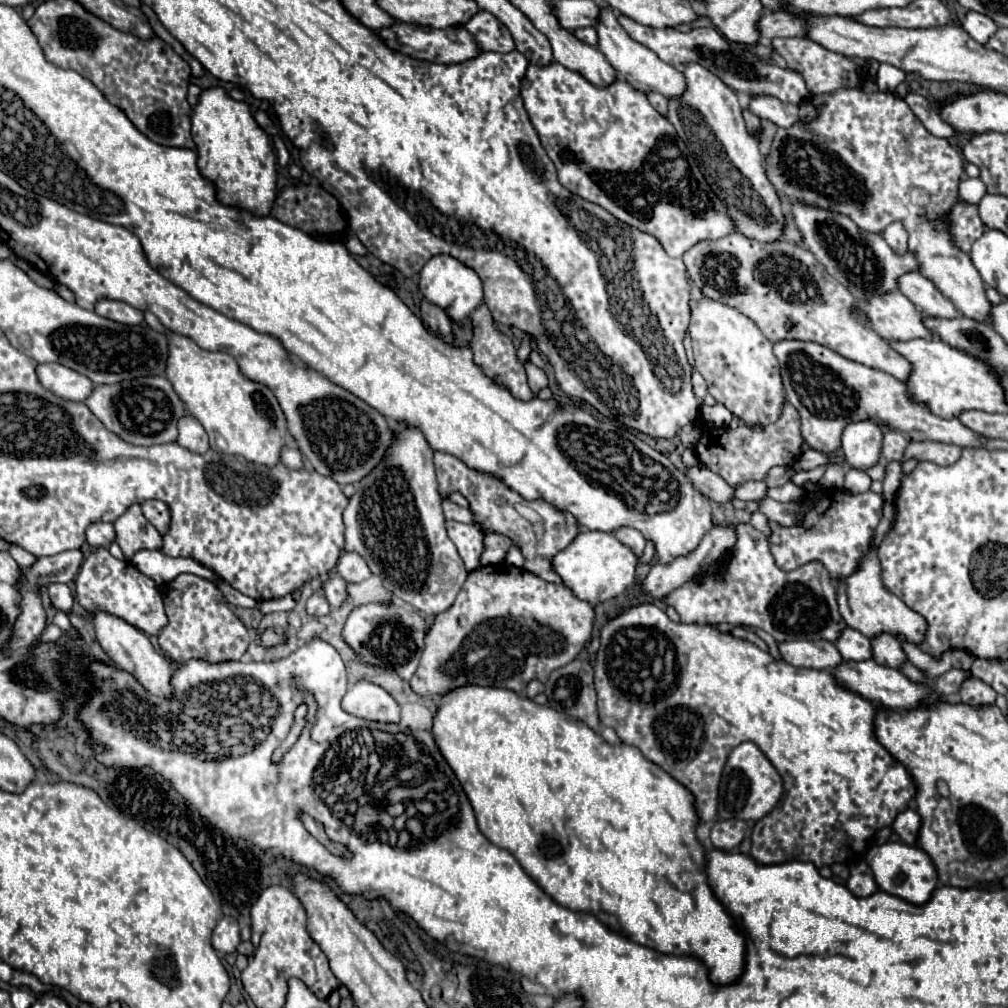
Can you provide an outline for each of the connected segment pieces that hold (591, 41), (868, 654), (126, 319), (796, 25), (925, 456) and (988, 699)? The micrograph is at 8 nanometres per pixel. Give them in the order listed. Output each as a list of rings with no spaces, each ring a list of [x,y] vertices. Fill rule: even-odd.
[[[583,27],[583,29],[575,29],[573,31],[577,35],[577,39],[581,39],[583,43],[595,47],[597,45],[597,31],[593,27]]]
[[[847,627],[841,633],[835,647],[839,649],[839,653],[845,661],[867,661],[873,657],[871,641],[865,639],[865,635],[861,635],[859,631],[853,631],[851,627]]]
[[[101,299],[95,307],[95,313],[107,319],[113,319],[117,323],[125,325],[137,325],[143,321],[143,313],[123,301],[113,301],[113,299]]]
[[[763,11],[757,27],[759,27],[761,37],[767,37],[767,39],[805,37],[805,21],[801,17],[785,13],[785,11],[777,11],[777,13]]]
[[[909,443],[905,459],[915,457],[919,461],[933,461],[937,465],[953,465],[961,457],[961,449],[947,443]]]
[[[967,679],[959,691],[959,697],[963,703],[967,705],[993,705],[995,703],[995,689],[989,687],[987,683],[983,683],[981,679]]]

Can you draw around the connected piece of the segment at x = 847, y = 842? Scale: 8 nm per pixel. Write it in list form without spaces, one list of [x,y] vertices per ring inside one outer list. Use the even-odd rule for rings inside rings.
[[[651,603],[629,607],[625,613],[621,613],[617,619],[609,621],[601,629],[601,649],[597,651],[597,659],[595,659],[595,691],[597,691],[597,705],[599,705],[601,723],[605,727],[613,727],[623,743],[637,747],[649,761],[663,767],[675,781],[679,781],[681,785],[685,785],[691,791],[691,795],[695,797],[695,809],[697,809],[697,815],[699,815],[699,823],[707,823],[707,821],[713,821],[717,817],[717,795],[719,795],[721,771],[723,771],[731,750],[735,749],[739,743],[743,743],[743,739],[749,739],[749,741],[753,739],[753,743],[759,745],[759,749],[767,755],[767,759],[775,765],[775,769],[783,777],[785,797],[771,811],[771,815],[767,813],[753,827],[751,857],[757,863],[769,865],[769,863],[783,863],[783,861],[793,861],[795,859],[795,861],[813,861],[815,867],[821,869],[823,865],[857,861],[865,853],[865,841],[869,841],[875,835],[877,829],[891,827],[897,813],[905,811],[909,807],[909,801],[917,793],[917,787],[915,787],[915,781],[913,781],[911,773],[877,741],[875,725],[873,725],[877,709],[879,709],[877,703],[867,701],[865,697],[841,687],[831,671],[815,671],[815,669],[793,667],[793,665],[785,663],[783,659],[771,657],[767,651],[761,651],[753,643],[749,643],[745,639],[737,639],[729,633],[721,633],[711,625],[675,623],[667,617],[667,613],[663,609],[659,609],[657,605],[651,605]]]

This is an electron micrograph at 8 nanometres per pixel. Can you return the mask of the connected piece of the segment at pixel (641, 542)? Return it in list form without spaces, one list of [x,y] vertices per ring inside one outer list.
[[[623,527],[621,531],[615,531],[615,537],[617,537],[623,545],[627,545],[627,547],[635,553],[637,559],[641,559],[643,549],[645,549],[645,539],[643,539],[643,535],[641,535],[637,529]]]

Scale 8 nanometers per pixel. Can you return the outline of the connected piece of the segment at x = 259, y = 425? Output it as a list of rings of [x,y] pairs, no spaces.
[[[171,333],[167,379],[183,399],[187,411],[203,425],[211,449],[225,455],[241,455],[251,463],[273,467],[287,445],[287,421],[275,395],[261,383],[245,379],[233,355],[203,351],[195,341]]]

